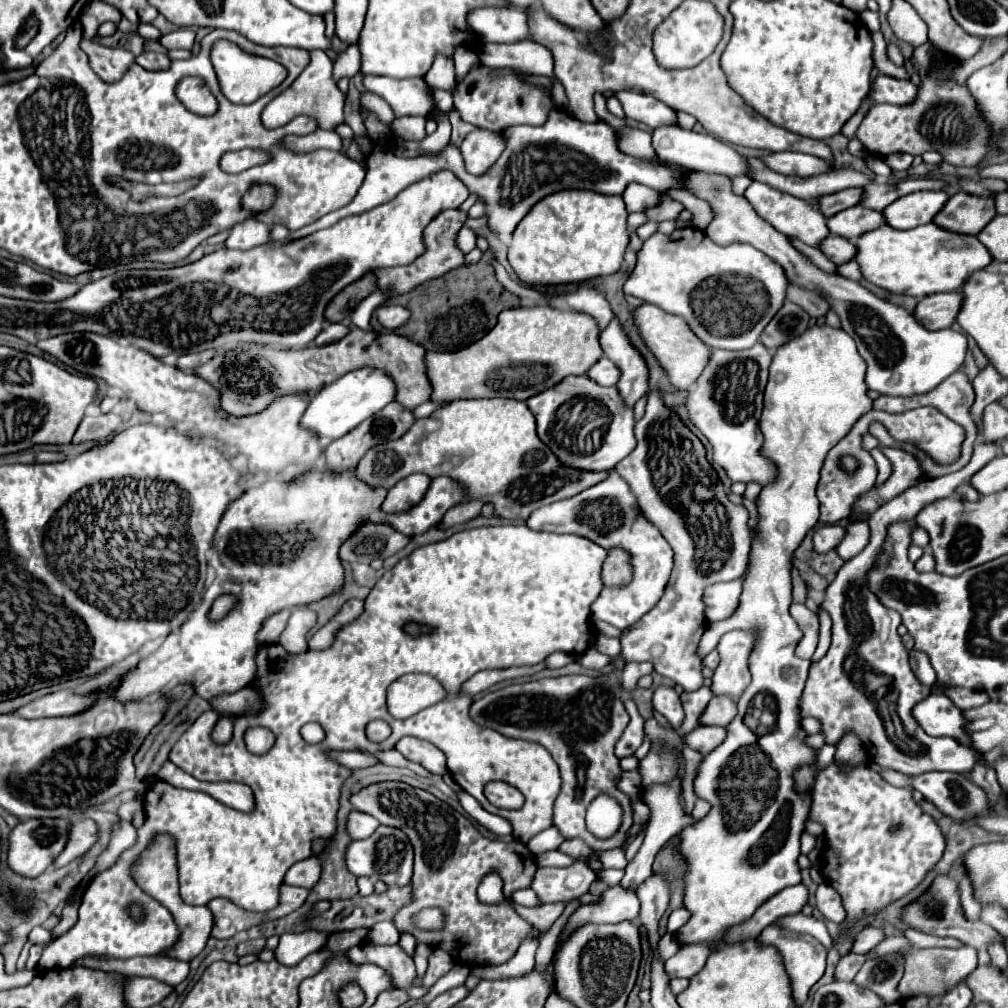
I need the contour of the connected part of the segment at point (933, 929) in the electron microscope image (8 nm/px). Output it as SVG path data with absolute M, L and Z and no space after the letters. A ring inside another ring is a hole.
M939 876L933 886L929 888L929 892L925 892L917 902L913 902L911 906L907 906L903 920L915 928L921 930L925 934L933 934L933 936L953 936L959 938L963 944L973 946L977 950L987 950L989 944L999 942L1005 946L1005 938L991 926L983 924L983 922L969 922L961 912L959 912L959 894L957 894L957 882L951 876Z

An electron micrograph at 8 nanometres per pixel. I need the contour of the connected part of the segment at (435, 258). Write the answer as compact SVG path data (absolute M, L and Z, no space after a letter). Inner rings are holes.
M445 210L441 212L427 228L425 228L425 242L427 242L427 252L425 256L419 256L413 264L409 266L397 266L397 268L383 268L377 270L377 286L379 290L387 290L393 288L395 294L405 294L411 292L413 288L417 288L419 284L423 284L425 280L431 278L439 278L443 274L447 274L453 268L459 268L465 264L465 254L457 248L457 234L463 228L467 220L467 212L465 210Z

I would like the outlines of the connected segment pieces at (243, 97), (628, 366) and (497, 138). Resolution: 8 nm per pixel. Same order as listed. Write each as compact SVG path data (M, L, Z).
M219 40L213 46L211 60L213 60L215 72L217 72L219 84L221 84L221 91L233 104L251 104L255 102L263 94L267 94L269 90L277 88L287 76L287 70L279 62L269 60L269 58L261 58L261 56L251 56L251 54L243 52L237 44L225 42L225 40Z
M613 316L613 320L601 332L601 346L605 350L605 356L611 358L617 368L621 368L617 390L621 396L625 396L625 402L629 406L635 406L635 402L649 388L649 368L641 352L631 344L617 316Z
M475 128L473 132L469 132L461 144L461 154L465 158L467 172L477 176L487 172L503 150L505 136L501 136L501 132L491 132L483 128Z

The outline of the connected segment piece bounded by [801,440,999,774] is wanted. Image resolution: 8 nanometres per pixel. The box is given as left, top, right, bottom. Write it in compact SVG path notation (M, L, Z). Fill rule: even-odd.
M977 440L973 458L963 470L933 478L929 482L919 482L917 486L905 490L901 496L885 502L869 518L871 540L867 548L853 560L845 562L835 580L827 586L821 608L829 612L833 620L831 646L819 662L811 664L801 698L801 714L821 720L821 730L827 738L827 744L837 744L841 736L851 730L861 738L875 764L899 770L903 774L923 774L929 771L967 773L979 759L973 748L957 744L953 738L927 736L913 718L913 706L929 696L929 688L917 680L909 666L909 652L897 634L901 616L879 604L879 598L869 590L867 574L877 562L877 554L885 542L887 524L909 520L911 516L917 516L917 512L921 512L927 504L953 496L955 488L969 480L989 460L993 460L997 452L999 444L983 444Z

